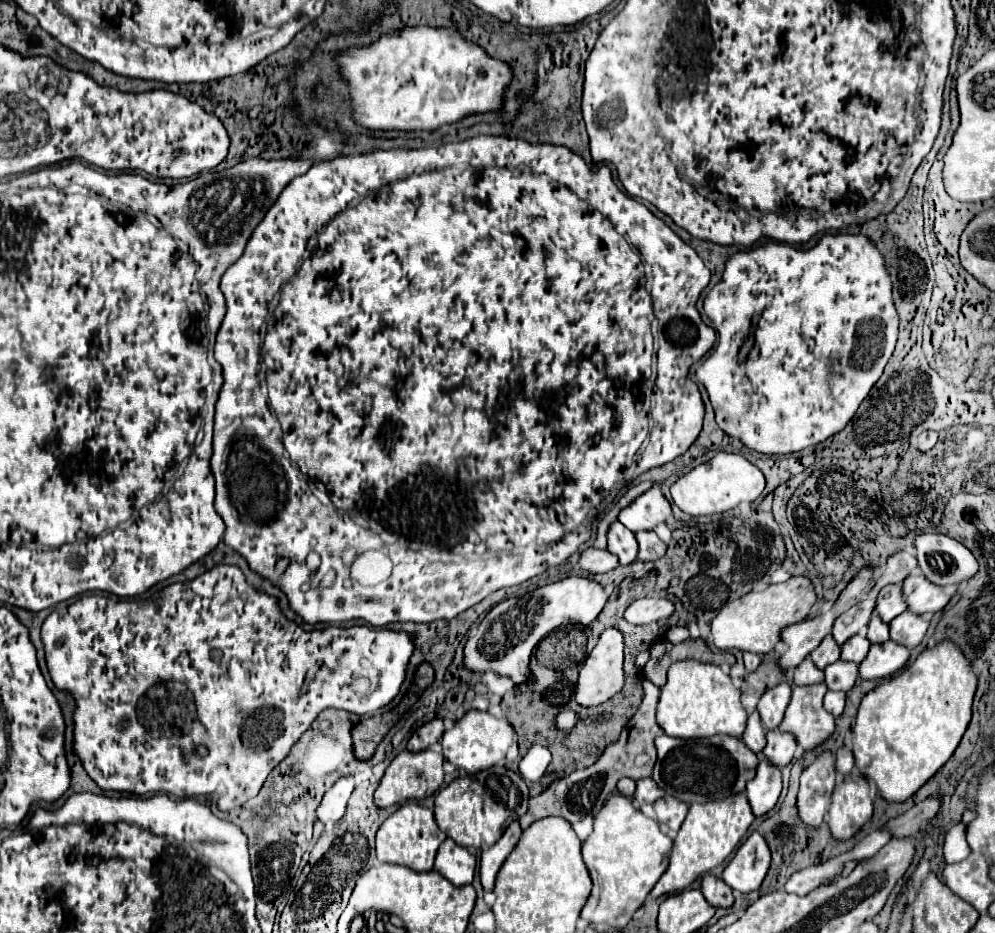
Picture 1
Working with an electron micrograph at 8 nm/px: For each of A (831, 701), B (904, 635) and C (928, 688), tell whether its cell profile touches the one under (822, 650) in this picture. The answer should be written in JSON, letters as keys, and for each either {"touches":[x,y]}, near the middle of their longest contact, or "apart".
{"A":"apart","B":"apart","C":"apart"}

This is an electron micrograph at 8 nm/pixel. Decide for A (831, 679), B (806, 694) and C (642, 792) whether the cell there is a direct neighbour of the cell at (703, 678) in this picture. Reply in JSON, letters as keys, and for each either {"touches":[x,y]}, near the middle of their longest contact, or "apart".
{"A":"apart","B":"apart","C":"apart"}

